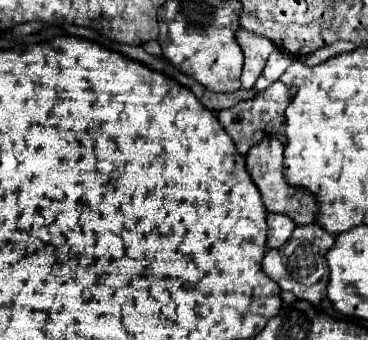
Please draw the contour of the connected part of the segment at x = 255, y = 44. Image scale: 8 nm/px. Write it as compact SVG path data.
M237 29L237 43L245 53L245 67L243 67L243 75L241 75L241 87L251 89L255 85L257 77L261 75L267 57L271 55L271 51L275 47L269 39L257 37L257 35L253 35L245 29Z

